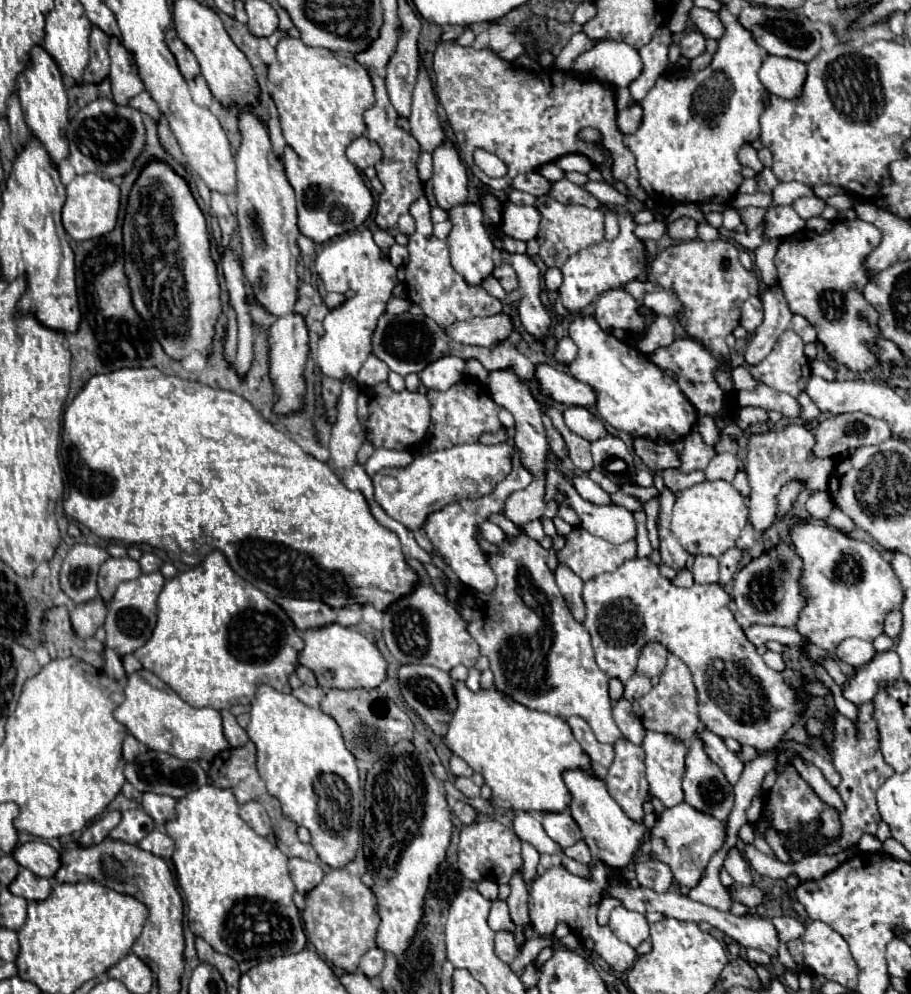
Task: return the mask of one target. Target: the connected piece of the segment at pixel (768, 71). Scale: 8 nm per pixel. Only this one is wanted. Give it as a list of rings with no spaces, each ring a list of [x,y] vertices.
[[[768,55],[762,61],[758,77],[770,93],[784,99],[794,99],[802,91],[806,79],[806,65],[802,61],[794,61],[788,57]]]

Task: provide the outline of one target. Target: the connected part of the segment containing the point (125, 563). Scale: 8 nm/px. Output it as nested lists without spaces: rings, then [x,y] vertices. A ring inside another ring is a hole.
[[[110,557],[102,563],[100,573],[98,573],[98,595],[102,597],[104,603],[108,603],[112,599],[116,587],[122,581],[130,581],[140,575],[142,575],[142,571],[140,571],[138,561],[134,561],[130,557],[122,557],[122,559]]]

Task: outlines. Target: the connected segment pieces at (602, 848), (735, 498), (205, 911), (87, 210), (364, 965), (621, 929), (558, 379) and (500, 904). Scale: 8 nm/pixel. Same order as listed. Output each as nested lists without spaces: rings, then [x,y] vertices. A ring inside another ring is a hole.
[[[568,769],[562,773],[562,779],[572,795],[568,809],[574,817],[574,821],[578,823],[578,827],[582,831],[582,839],[590,847],[592,857],[604,861],[606,865],[610,865],[614,869],[628,867],[632,861],[632,855],[636,853],[636,849],[642,841],[644,831],[646,831],[644,822],[636,822],[634,819],[626,817],[626,813],[620,809],[620,805],[610,797],[606,783],[592,771]]]
[[[718,479],[718,481],[702,481],[698,485],[684,489],[678,495],[674,503],[670,529],[690,555],[720,557],[722,553],[734,547],[734,541],[740,537],[746,523],[748,523],[748,507],[744,497],[732,487],[732,483]]]
[[[202,785],[176,801],[176,819],[164,825],[176,845],[172,863],[188,905],[190,931],[236,961],[298,953],[306,947],[306,935],[292,901],[296,889],[288,873],[288,857],[256,835],[240,819],[238,809],[232,789]]]
[[[84,173],[76,175],[70,185],[66,187],[66,203],[62,209],[62,223],[66,233],[74,241],[84,241],[84,239],[94,239],[100,235],[106,235],[108,231],[114,229],[116,217],[118,217],[118,207],[120,207],[120,189],[110,181],[104,179],[96,173]]]
[[[378,947],[374,949],[368,949],[362,959],[360,959],[360,965],[358,969],[366,975],[366,977],[376,977],[384,967],[384,951],[380,951]]]
[[[616,907],[610,915],[608,923],[610,931],[624,943],[638,947],[642,941],[646,941],[648,935],[648,921],[638,911],[628,911],[626,907]]]
[[[538,365],[536,379],[542,387],[542,395],[546,395],[558,403],[580,405],[580,407],[596,405],[594,389],[590,389],[590,385],[566,375],[564,371],[558,371],[550,365]]]
[[[496,899],[496,901],[492,903],[492,911],[490,911],[490,917],[488,917],[488,925],[490,925],[492,931],[502,931],[502,929],[506,929],[506,931],[512,933],[512,931],[516,929],[514,921],[510,919],[506,901]]]

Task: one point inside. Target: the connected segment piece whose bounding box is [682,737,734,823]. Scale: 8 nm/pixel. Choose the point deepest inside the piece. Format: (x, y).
(705, 788)

